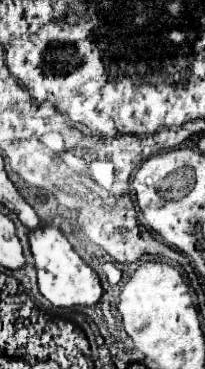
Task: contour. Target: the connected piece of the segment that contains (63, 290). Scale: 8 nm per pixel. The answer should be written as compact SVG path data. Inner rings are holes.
M42 226L30 232L32 254L36 260L38 270L38 288L50 304L58 308L72 308L72 306L88 306L96 304L102 298L102 284L100 276L72 250L66 236L54 226Z

